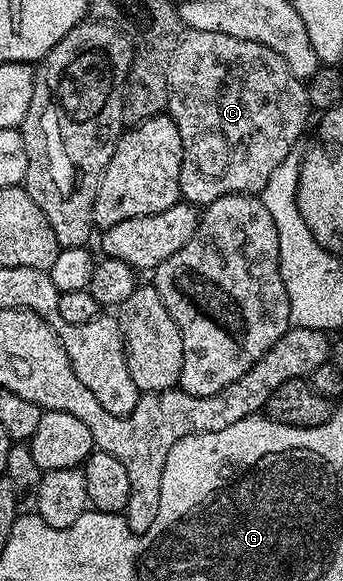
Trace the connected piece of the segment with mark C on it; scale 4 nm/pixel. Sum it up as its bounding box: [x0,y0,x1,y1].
[167,30,311,205]

